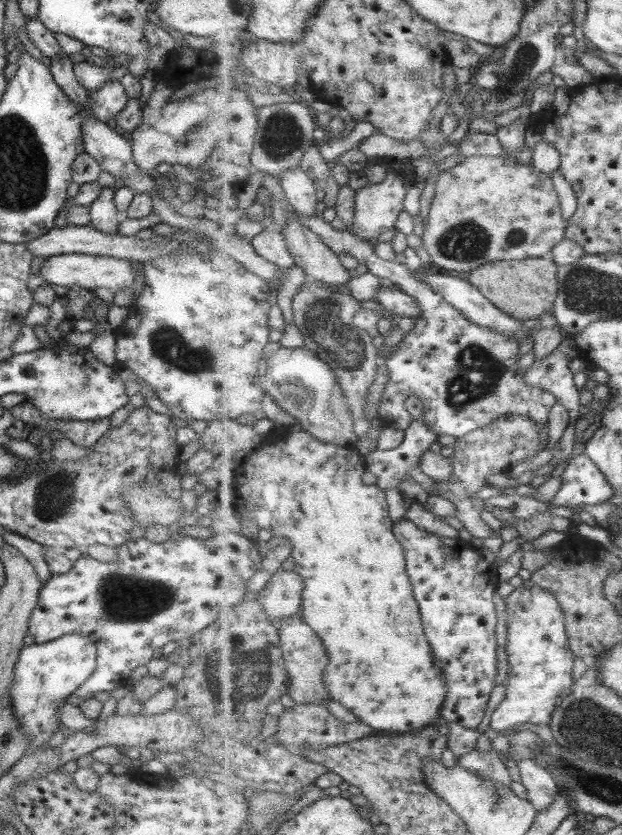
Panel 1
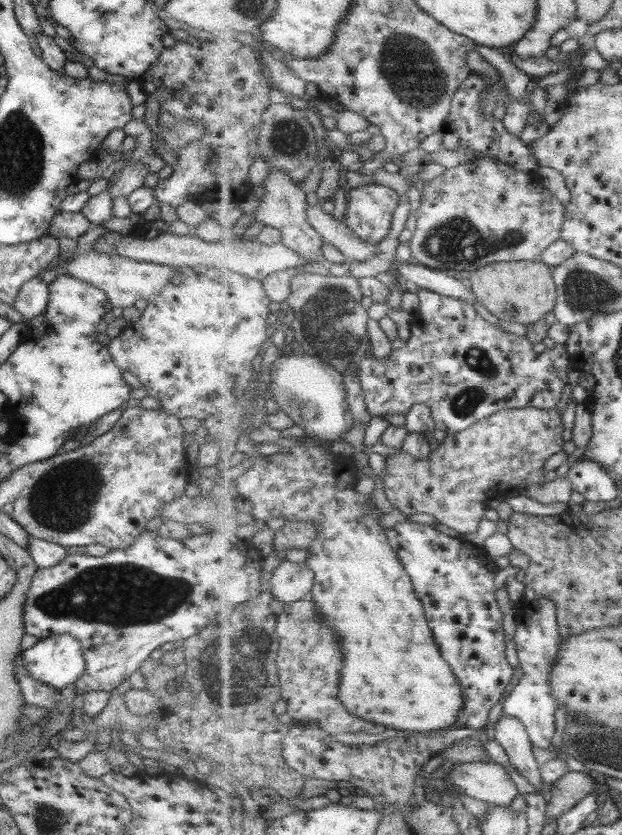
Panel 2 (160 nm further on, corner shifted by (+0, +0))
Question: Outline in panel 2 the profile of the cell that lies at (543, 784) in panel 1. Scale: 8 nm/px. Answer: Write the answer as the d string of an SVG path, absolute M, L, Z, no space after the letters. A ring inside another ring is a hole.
M502 714L498 724L493 727L492 738L504 749L518 773L540 792L543 786L541 766L534 756L534 745L521 721Z

